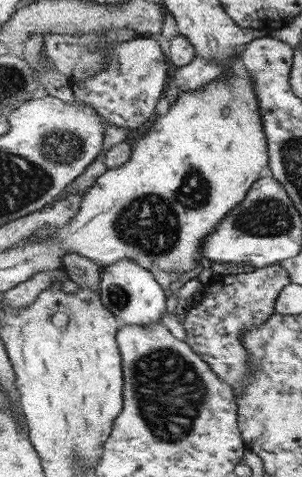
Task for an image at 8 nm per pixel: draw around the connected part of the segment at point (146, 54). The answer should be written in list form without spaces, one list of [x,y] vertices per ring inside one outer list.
[[[151,37],[111,44],[107,49],[109,67],[93,77],[79,80],[73,87],[74,95],[82,103],[92,105],[111,125],[128,131],[138,130],[155,115],[169,81],[169,58],[161,43]]]

